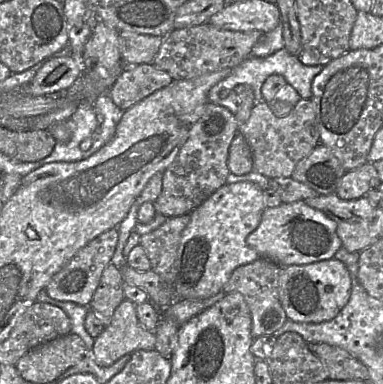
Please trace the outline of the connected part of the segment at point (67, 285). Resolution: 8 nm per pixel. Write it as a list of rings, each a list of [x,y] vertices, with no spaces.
[[[118,227],[109,229],[80,249],[73,258],[56,273],[45,288],[47,294],[59,301],[69,301],[81,306],[89,306],[99,285],[102,273],[110,264],[118,243]]]

